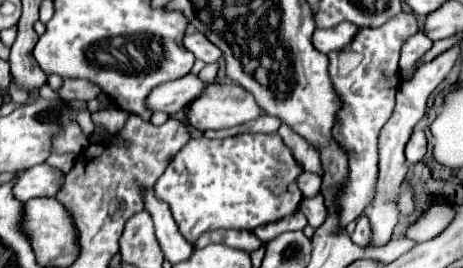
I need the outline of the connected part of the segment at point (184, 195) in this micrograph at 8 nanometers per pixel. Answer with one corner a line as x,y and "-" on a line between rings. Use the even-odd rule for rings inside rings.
237,134
223,140
209,140
205,136
191,138
171,160
163,176
157,180
157,196
169,202
171,214
179,226
179,232
189,244
207,232
219,228
253,230
257,226
275,222
285,214
293,214
301,202
297,178
303,174
303,166
293,158
289,146
275,134

